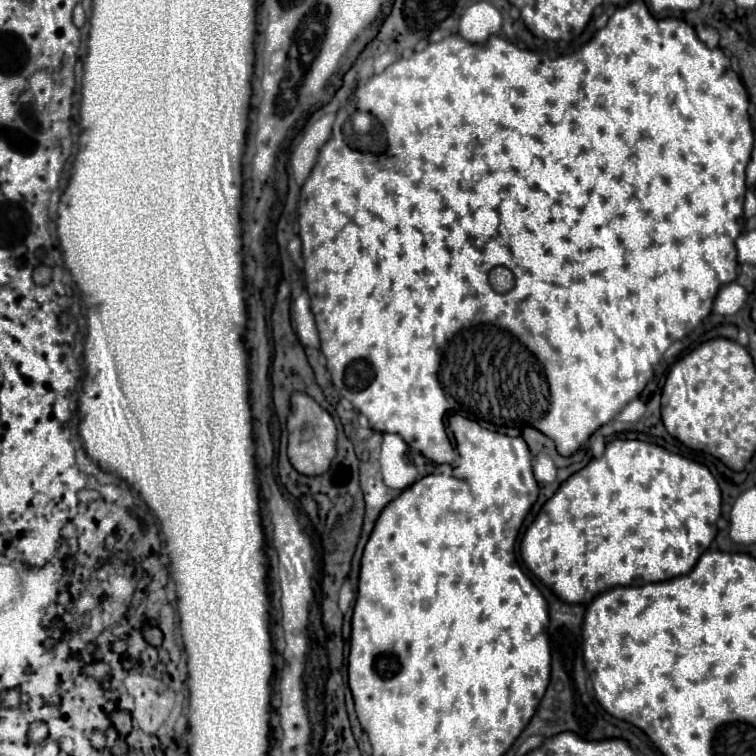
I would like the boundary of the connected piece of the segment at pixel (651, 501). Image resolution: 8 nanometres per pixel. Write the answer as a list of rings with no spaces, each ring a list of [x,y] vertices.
[[[614,439],[606,445],[606,453],[600,459],[592,459],[582,471],[574,473],[566,483],[560,485],[560,489],[556,491],[556,495],[544,503],[544,507],[540,509],[538,517],[534,519],[534,523],[528,527],[528,531],[522,537],[520,543],[520,553],[522,553],[522,561],[526,563],[526,567],[532,571],[532,575],[536,575],[546,587],[550,587],[562,601],[566,603],[580,603],[580,605],[588,605],[594,601],[596,595],[612,589],[612,587],[630,587],[636,583],[656,583],[656,581],[668,581],[674,577],[680,577],[684,573],[692,571],[692,565],[696,565],[696,561],[700,559],[700,553],[704,553],[710,543],[714,541],[716,535],[716,521],[720,517],[720,489],[716,479],[712,477],[712,473],[708,471],[708,467],[694,463],[690,459],[684,459],[676,453],[670,453],[662,447],[656,447],[652,443],[646,441],[620,441]]]

